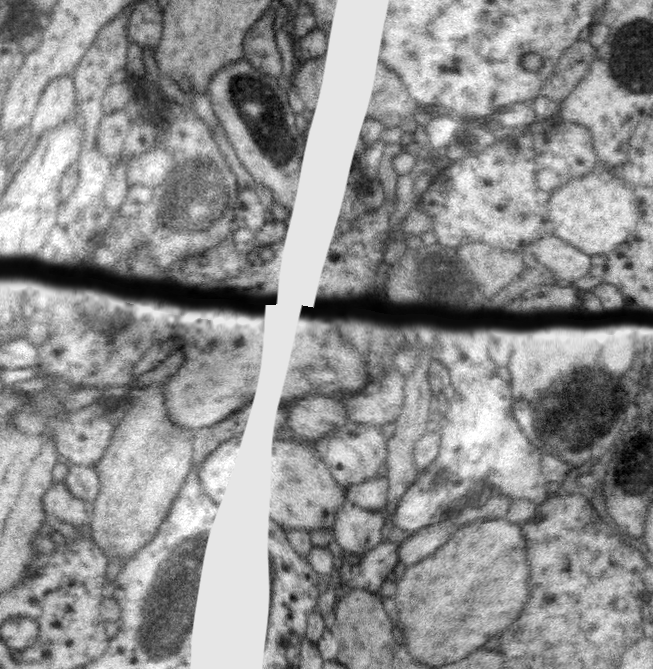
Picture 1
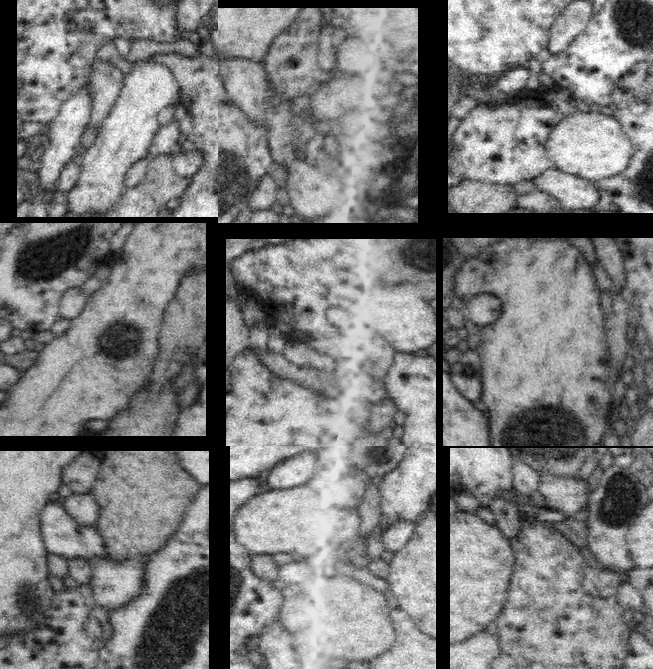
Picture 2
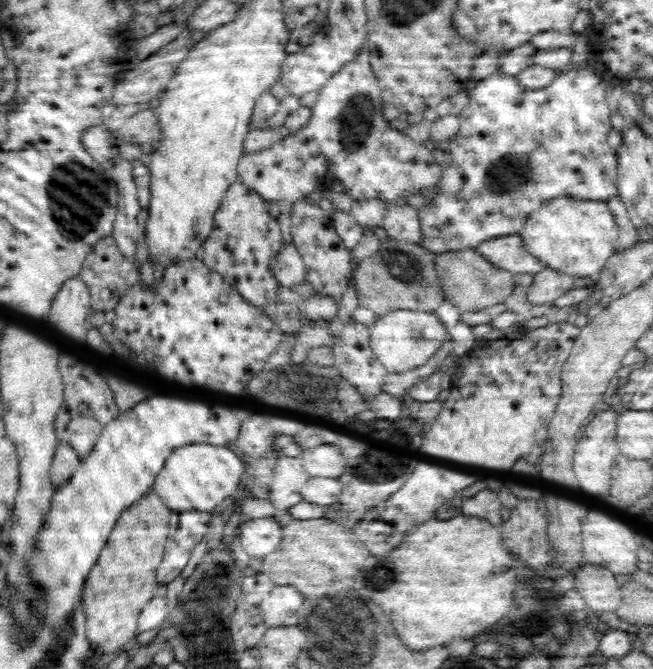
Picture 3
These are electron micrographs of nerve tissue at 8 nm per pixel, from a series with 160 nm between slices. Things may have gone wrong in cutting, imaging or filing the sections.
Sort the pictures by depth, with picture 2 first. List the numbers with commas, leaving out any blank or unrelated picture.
2, 1, 3

